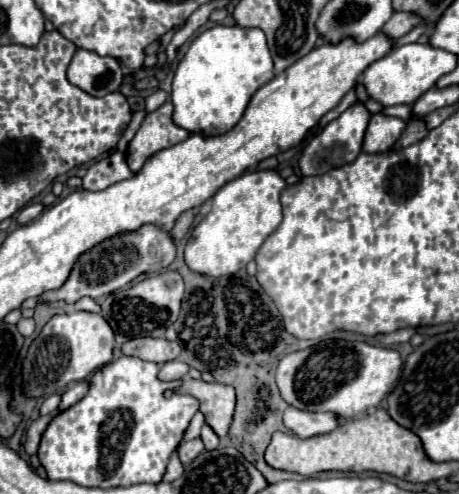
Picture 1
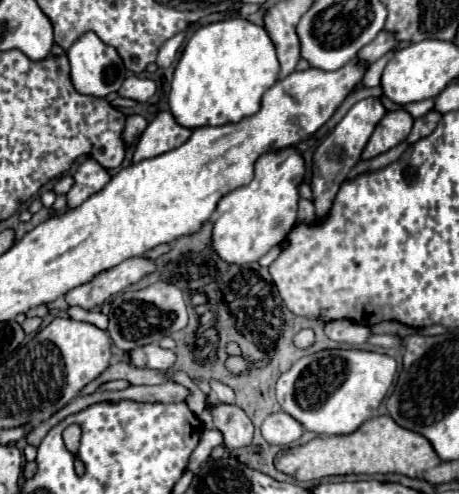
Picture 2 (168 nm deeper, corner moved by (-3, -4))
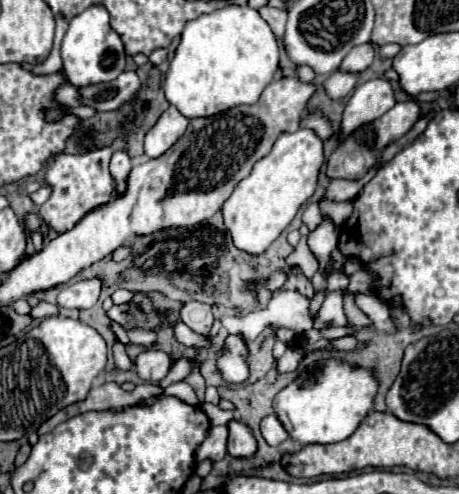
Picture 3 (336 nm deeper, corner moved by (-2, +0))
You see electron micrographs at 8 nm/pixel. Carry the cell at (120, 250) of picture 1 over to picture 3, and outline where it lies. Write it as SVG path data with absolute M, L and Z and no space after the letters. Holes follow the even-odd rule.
M86 279L78 281L70 287L62 287L56 301L64 309L88 309L96 303L100 295L100 279Z

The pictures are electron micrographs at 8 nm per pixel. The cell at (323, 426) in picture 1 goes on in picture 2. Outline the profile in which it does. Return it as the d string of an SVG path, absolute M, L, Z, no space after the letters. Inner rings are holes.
M285 411L269 415L263 421L261 431L269 443L277 443L277 445L289 445L305 433L303 427L299 427L299 421L291 419L291 415L287 415Z

